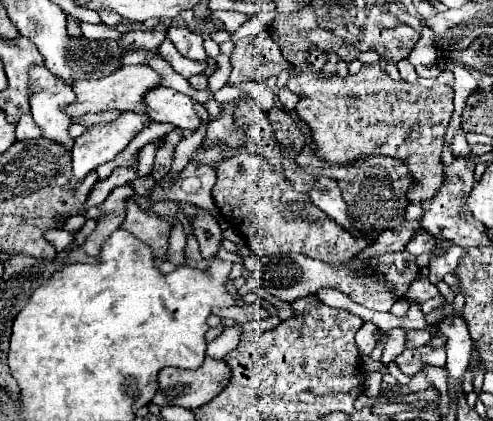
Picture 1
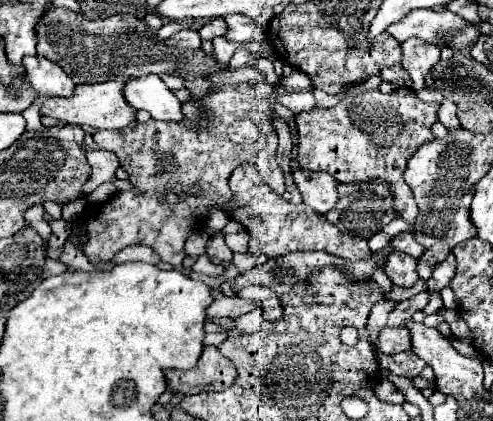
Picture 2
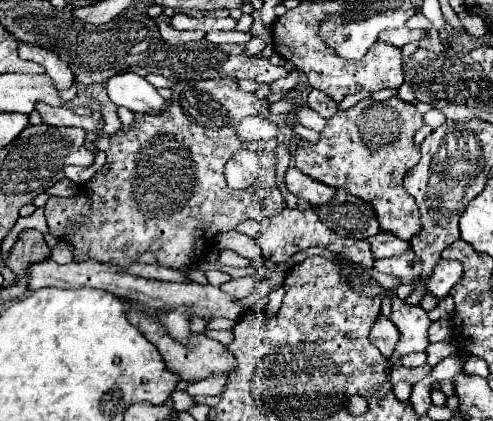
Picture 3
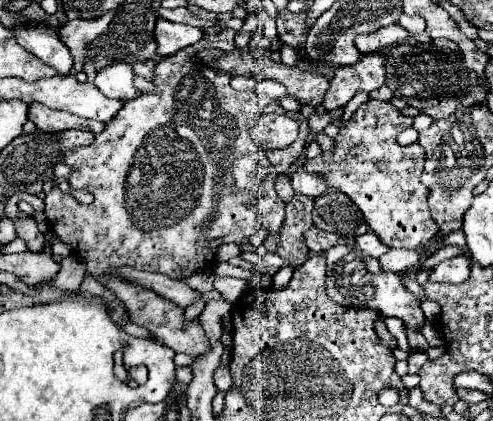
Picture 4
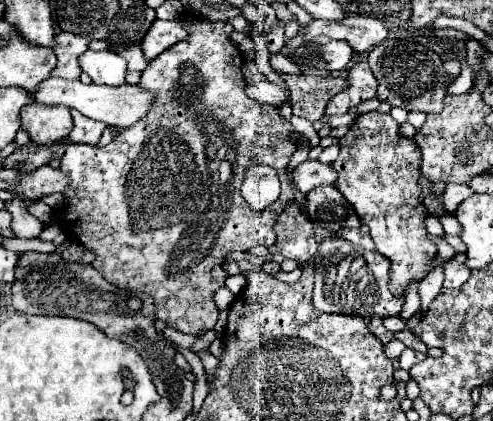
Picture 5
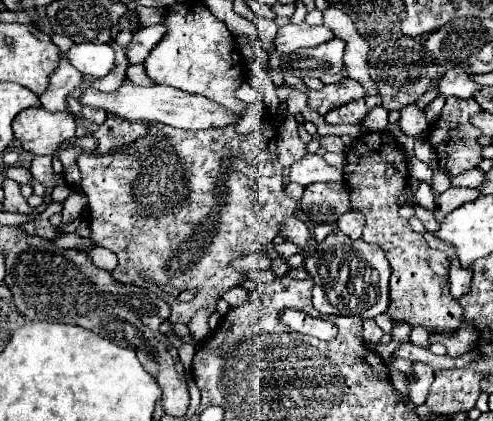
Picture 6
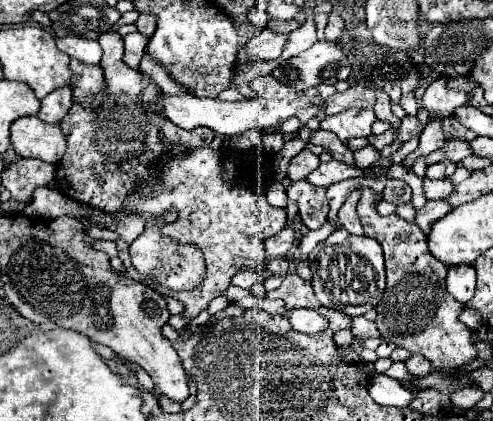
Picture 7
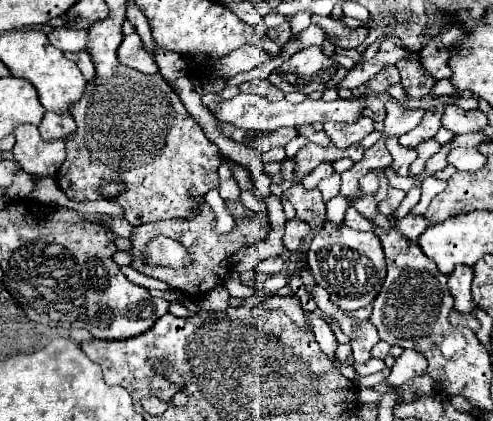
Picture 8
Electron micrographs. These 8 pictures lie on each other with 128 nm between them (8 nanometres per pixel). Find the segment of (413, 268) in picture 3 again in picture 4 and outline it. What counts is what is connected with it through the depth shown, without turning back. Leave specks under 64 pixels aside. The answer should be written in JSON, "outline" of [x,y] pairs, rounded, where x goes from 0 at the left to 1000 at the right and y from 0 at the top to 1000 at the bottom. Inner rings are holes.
{"outline":[[[795,589],[795,594],[783,599],[779,608],[771,608],[767,618],[771,618],[771,632],[775,632],[779,641],[815,651],[815,646],[824,646],[828,637],[836,637],[836,632],[844,632],[844,627],[852,622],[852,603],[848,603],[844,594]]]}

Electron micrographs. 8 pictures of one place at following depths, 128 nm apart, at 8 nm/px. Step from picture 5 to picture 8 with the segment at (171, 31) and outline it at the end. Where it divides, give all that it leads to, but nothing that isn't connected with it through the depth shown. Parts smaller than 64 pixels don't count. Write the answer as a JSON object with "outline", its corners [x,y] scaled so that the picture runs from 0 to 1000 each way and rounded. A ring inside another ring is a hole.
{"outline":[[[276,76],[252,86],[252,95],[247,95],[243,114],[239,114],[239,138],[243,138],[247,152],[256,152],[256,157],[264,157],[264,162],[272,162],[280,171],[292,171],[292,176],[316,176],[320,171],[316,147],[292,119],[288,95],[284,95],[284,86]]]}

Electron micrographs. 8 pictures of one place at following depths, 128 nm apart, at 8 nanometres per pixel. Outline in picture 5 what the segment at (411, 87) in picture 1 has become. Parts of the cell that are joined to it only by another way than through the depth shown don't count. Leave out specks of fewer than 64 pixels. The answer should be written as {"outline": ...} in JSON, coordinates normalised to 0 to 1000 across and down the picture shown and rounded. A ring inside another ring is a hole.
{"outline":[[[755,261],[730,271],[710,309],[690,328],[690,371],[673,390],[686,409],[686,428],[677,432],[682,447],[698,461],[698,470],[714,485],[734,532],[751,542],[751,561],[763,580],[763,594],[779,603],[795,627],[795,670],[791,684],[803,698],[815,698],[832,665],[856,665],[872,618],[884,603],[884,580],[868,565],[868,546],[860,532],[864,494],[852,475],[852,356],[840,333],[815,323],[811,295],[771,261]]]}

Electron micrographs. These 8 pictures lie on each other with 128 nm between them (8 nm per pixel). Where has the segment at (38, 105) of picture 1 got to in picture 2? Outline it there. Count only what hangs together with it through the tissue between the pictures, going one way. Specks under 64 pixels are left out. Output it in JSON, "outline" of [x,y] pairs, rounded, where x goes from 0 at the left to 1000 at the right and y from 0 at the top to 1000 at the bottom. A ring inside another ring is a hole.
{"outline":[[[53,133],[49,162],[53,162],[53,190],[73,214],[77,233],[146,228],[150,195],[118,152],[89,143],[89,133]]]}

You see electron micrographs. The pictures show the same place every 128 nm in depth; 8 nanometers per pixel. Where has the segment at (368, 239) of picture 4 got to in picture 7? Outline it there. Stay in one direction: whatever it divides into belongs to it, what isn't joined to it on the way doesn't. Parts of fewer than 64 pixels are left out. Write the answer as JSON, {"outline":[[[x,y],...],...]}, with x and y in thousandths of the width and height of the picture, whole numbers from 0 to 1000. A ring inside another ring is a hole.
{"outline":[[[718,451],[702,480],[694,485],[686,513],[690,513],[690,527],[694,537],[710,551],[710,556],[734,556],[734,537],[730,537],[730,523],[726,523],[726,504],[722,504],[722,485],[730,475],[730,451]]]}

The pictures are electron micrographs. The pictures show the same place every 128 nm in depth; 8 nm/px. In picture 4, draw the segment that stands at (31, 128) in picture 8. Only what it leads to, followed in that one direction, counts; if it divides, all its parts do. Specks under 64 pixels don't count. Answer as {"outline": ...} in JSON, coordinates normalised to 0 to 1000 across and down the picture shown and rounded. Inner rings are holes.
{"outline":[[[81,242],[57,252],[57,280],[85,314],[126,314],[126,309],[142,309],[142,304],[174,304],[170,280],[150,280],[138,266],[101,261],[97,252],[89,252]]]}

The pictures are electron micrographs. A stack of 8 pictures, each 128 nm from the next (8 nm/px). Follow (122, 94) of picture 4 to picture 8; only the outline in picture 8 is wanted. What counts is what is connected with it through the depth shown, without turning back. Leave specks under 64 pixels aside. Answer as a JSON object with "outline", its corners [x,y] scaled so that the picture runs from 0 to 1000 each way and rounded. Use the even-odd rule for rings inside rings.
{"outline":[[[114,67],[97,81],[97,95],[105,109],[122,114],[126,124],[162,124],[178,109],[178,81],[170,71],[138,71],[138,67]]]}

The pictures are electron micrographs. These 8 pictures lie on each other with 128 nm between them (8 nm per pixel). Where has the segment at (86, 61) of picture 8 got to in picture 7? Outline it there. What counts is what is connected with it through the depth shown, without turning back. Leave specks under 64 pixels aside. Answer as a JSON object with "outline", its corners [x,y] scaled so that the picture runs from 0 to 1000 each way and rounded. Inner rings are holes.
{"outline":[[[158,143],[142,147],[142,166],[150,176],[150,200],[146,200],[146,223],[150,238],[170,252],[170,261],[187,261],[187,238],[211,219],[211,171],[203,157],[187,162],[174,157]]]}

